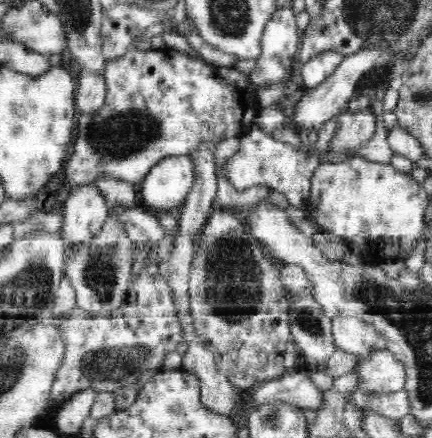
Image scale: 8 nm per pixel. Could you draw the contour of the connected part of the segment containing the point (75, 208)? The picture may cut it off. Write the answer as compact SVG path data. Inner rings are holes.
M95 184L73 190L64 205L60 234L70 247L81 247L95 238L110 213L105 196Z

